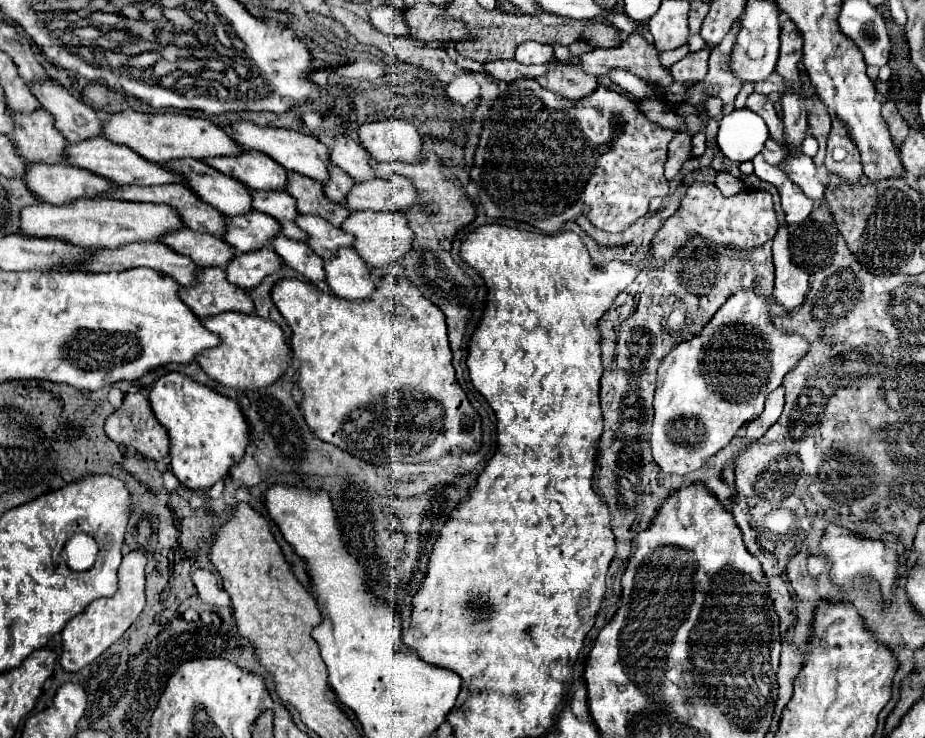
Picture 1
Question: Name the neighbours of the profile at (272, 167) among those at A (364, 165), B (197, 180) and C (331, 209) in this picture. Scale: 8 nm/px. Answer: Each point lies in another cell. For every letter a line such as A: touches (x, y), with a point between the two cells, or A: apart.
A: apart
B: touches (227, 175)
C: touches (288, 180)

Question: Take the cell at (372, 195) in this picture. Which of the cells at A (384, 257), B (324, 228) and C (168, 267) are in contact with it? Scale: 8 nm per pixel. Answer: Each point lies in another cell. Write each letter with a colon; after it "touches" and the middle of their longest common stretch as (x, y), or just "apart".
A: touches (379, 211)
B: apart
C: apart

